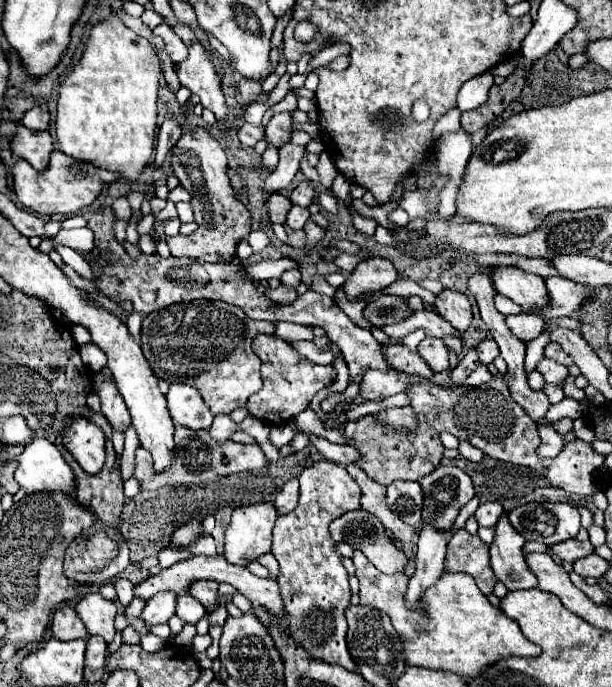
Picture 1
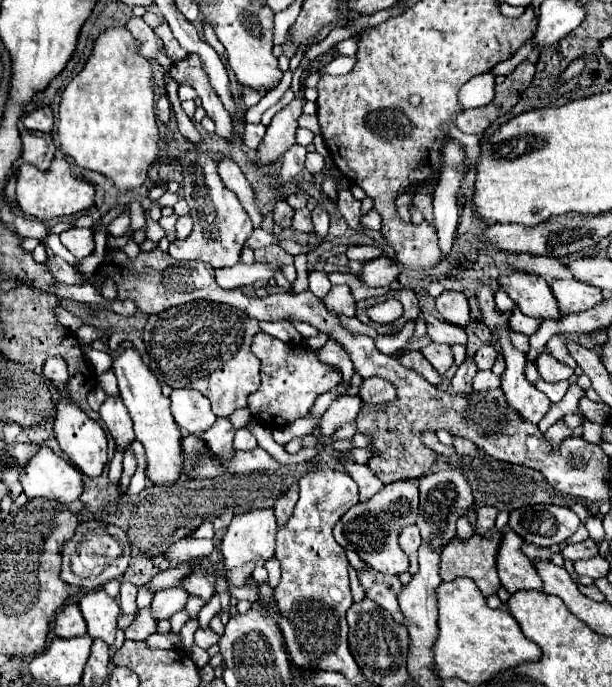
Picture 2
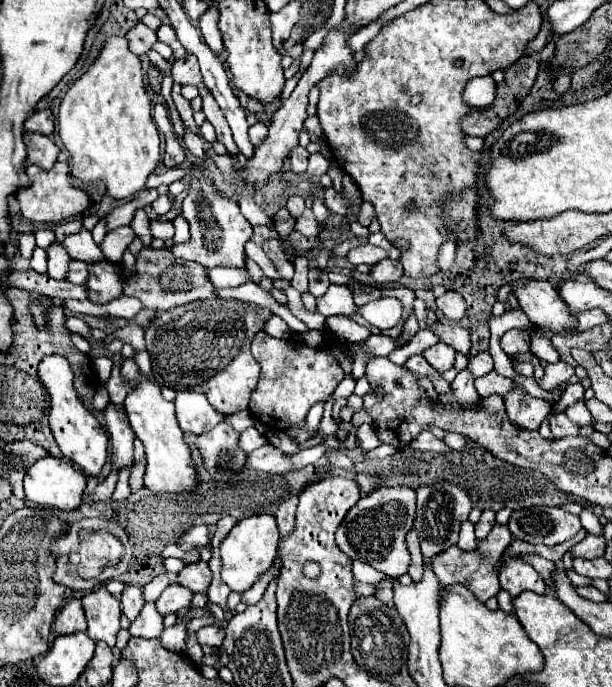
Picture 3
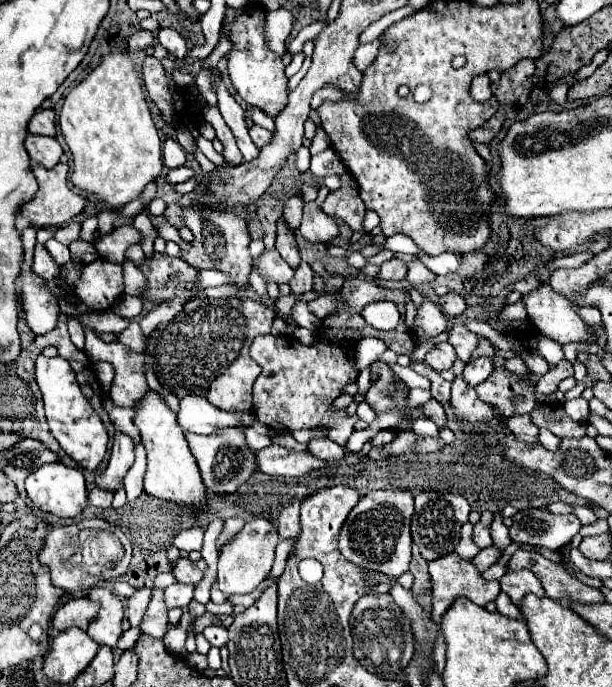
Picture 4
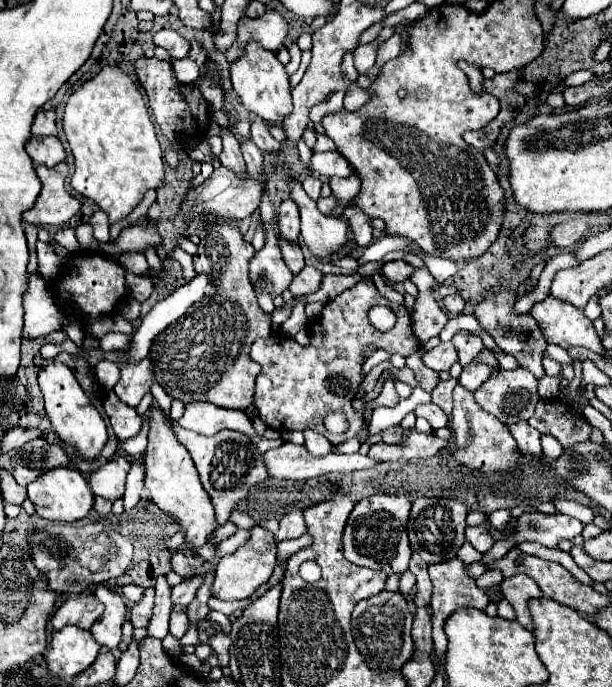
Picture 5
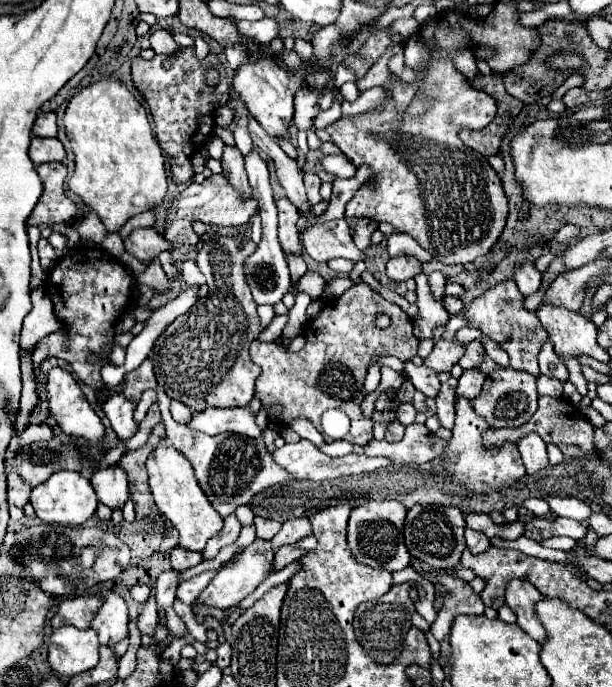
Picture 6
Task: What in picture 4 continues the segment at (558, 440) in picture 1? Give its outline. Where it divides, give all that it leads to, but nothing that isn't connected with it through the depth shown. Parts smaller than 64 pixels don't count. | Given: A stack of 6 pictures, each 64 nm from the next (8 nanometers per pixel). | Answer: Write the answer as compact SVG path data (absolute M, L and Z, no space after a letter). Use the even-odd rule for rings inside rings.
M562 402L538 404L538 412L532 412L532 422L538 428L548 428L558 438L582 438L586 436L586 424L574 422L566 412Z

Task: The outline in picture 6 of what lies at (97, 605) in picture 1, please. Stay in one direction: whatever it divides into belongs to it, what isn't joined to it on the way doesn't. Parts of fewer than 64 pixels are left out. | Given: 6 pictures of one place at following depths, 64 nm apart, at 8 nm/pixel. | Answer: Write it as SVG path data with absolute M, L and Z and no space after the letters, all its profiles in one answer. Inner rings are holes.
M104 590L104 604L98 610L90 626L98 632L100 644L114 646L128 636L128 606L122 596L112 590Z

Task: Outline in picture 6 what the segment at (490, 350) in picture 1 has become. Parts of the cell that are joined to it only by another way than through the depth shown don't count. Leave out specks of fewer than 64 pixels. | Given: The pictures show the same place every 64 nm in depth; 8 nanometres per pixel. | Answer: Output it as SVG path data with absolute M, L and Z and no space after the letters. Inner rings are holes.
M480 370L474 372L464 372L458 380L458 388L456 388L456 400L458 398L466 398L466 400L474 400L484 384L486 376Z

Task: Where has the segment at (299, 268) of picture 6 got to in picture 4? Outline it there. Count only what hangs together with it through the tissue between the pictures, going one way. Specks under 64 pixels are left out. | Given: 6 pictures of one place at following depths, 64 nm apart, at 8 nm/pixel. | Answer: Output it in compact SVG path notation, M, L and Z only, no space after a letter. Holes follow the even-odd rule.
M284 220L278 222L278 236L276 236L276 250L280 252L280 256L288 262L290 268L298 268L300 266L300 252L298 252L298 244L294 240L294 234L288 232L288 226L284 224Z

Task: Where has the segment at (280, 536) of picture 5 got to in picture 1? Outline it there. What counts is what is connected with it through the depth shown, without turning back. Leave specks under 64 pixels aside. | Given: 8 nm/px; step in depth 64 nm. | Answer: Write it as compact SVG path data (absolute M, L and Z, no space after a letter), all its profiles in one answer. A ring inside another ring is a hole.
M292 478L290 482L286 482L282 492L278 492L274 506L276 506L278 514L286 514L286 512L292 512L296 508L296 504L298 504L298 480Z

